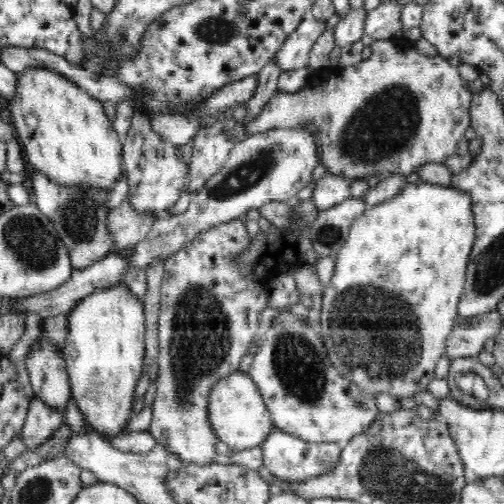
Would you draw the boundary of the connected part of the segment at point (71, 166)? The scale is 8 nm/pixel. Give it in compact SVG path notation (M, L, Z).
M32 68L16 72L16 75L18 88L17 96L10 101L12 104L10 124L22 145L25 160L32 164L32 168L40 170L44 176L60 186L81 186L104 192L111 191L114 184L120 180L124 169L123 144L112 127L113 122L105 114L103 104L51 68Z

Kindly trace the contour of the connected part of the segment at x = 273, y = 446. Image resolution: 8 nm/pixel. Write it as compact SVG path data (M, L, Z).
M274 428L262 447L263 467L280 480L288 483L302 483L334 471L340 463L343 444L338 442L314 443L300 439Z

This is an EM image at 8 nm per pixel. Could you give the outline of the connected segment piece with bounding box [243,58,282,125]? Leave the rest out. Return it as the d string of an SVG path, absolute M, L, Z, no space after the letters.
M272 58L260 72L258 72L258 88L252 99L246 104L247 114L243 120L246 125L252 118L256 118L263 107L269 102L272 96L275 96L279 90L277 89L277 82L281 75L280 67L275 63L275 58Z

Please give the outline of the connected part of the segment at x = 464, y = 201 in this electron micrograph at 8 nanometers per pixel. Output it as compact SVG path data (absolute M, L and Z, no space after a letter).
M421 184L404 186L394 198L367 206L349 230L349 236L335 257L330 282L318 299L320 335L328 358L340 376L347 378L373 397L380 392L396 398L428 396L426 386L434 378L434 368L444 356L446 340L457 321L458 304L465 286L465 272L474 242L475 218L471 196L451 185Z

